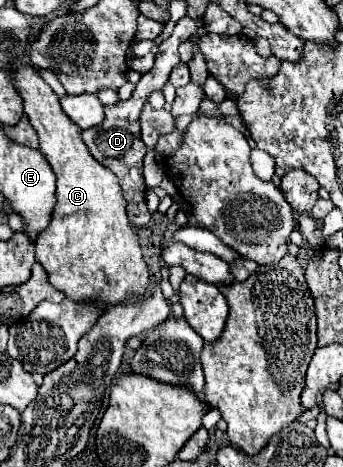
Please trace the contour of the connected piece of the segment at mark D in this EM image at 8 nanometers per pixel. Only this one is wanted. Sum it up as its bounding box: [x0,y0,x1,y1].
[82,16,202,224]

